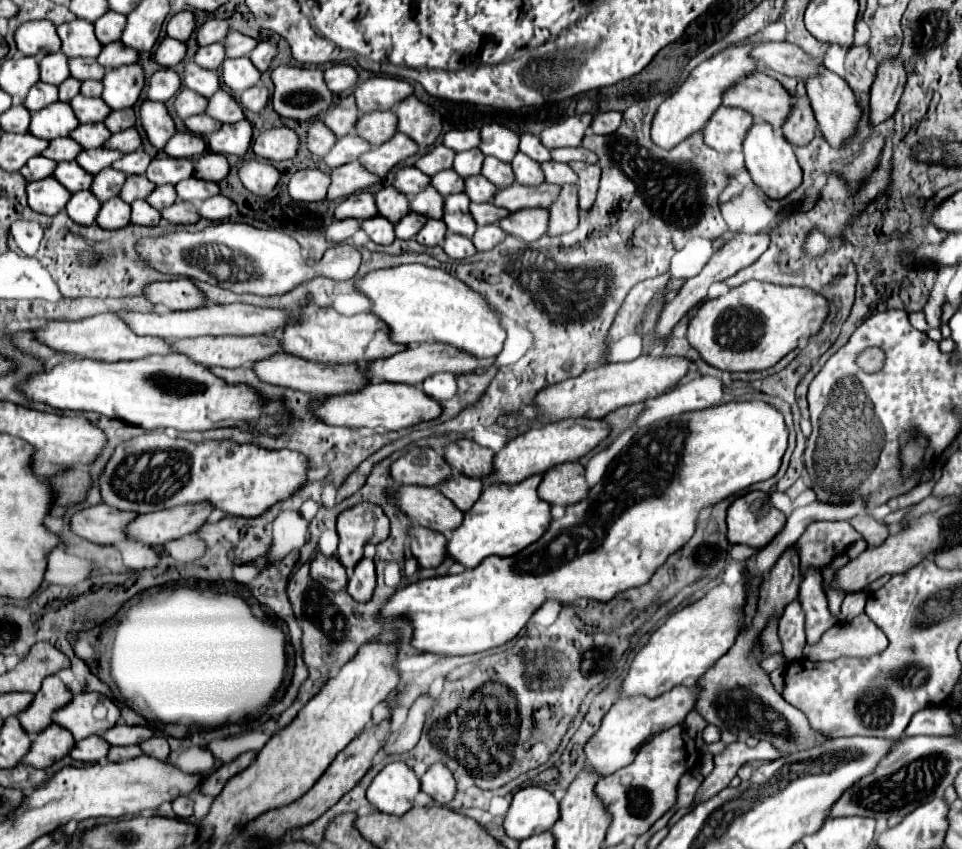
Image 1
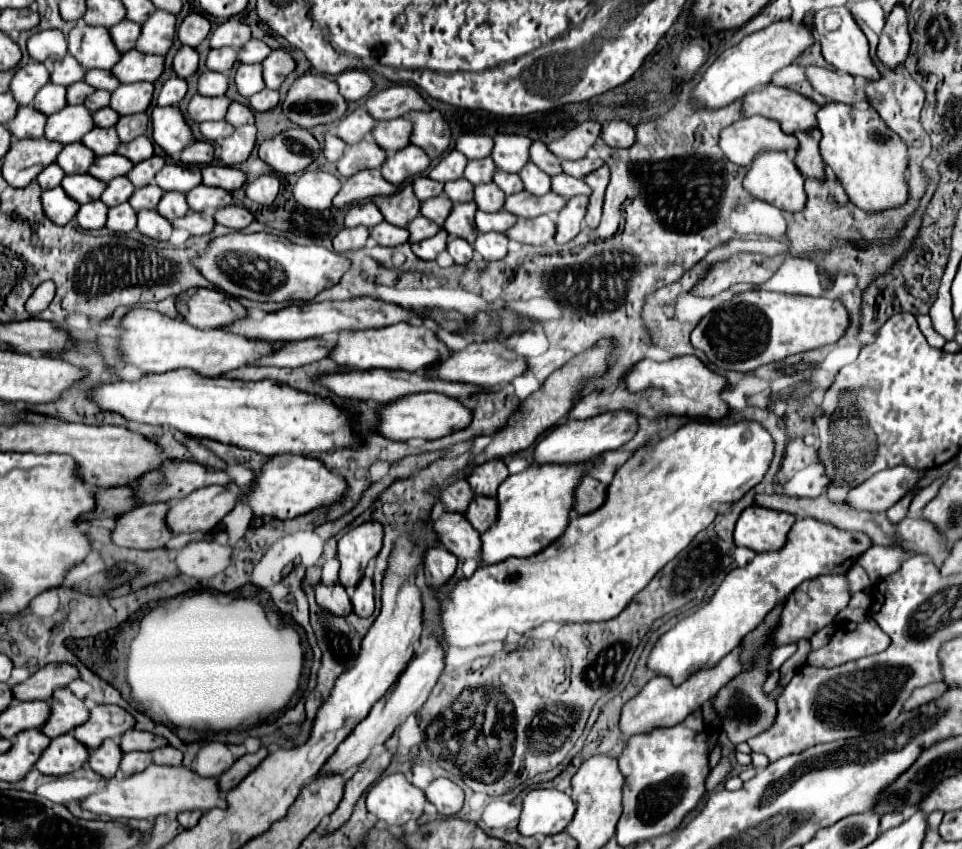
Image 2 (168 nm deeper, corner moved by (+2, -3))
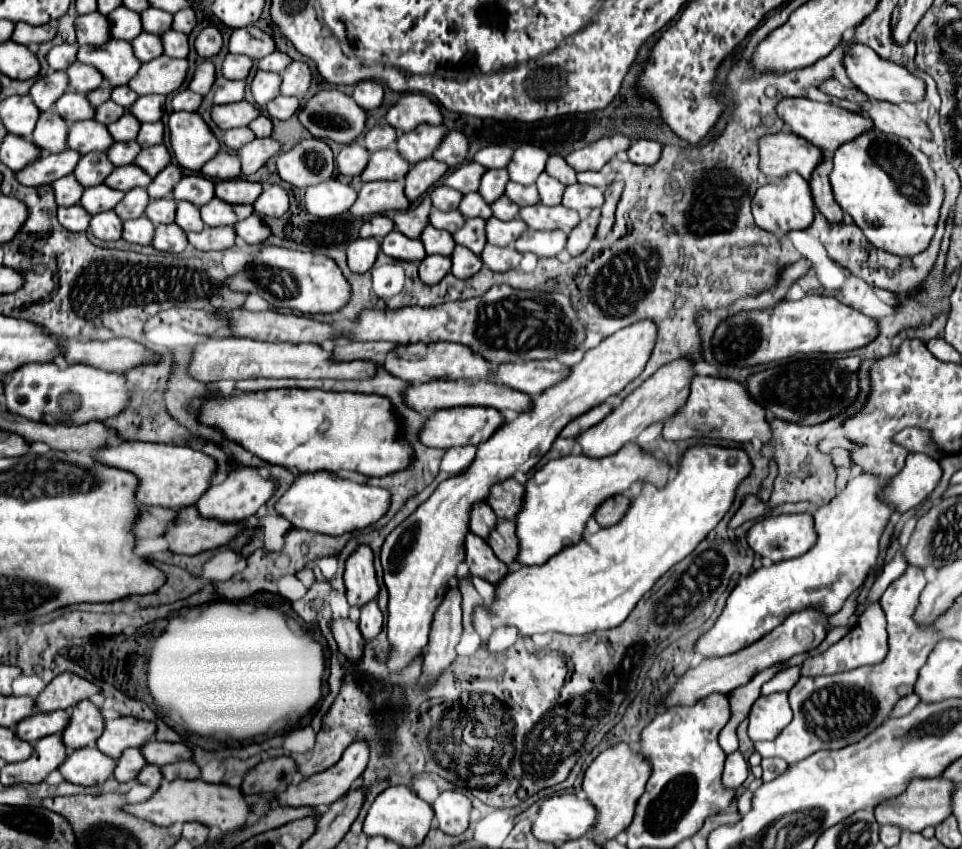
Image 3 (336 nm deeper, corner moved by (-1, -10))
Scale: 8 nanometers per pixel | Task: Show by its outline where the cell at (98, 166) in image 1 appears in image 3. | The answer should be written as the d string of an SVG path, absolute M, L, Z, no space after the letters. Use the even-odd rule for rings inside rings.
M129 164L129 166L119 166L113 170L113 174L105 180L105 184L109 188L121 190L121 192L129 192L135 186L147 186L151 184L151 176L147 172L143 172L143 168L139 168L137 164Z

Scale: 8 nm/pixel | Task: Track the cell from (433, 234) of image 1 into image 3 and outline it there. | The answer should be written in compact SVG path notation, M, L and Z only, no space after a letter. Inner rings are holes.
M427 256L421 264L419 264L419 278L425 284L439 284L439 280L443 280L443 276L447 276L447 272L451 270L451 258L447 256Z

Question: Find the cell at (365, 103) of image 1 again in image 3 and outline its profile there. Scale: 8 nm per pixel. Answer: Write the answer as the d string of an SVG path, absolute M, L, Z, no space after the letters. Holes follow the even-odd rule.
M405 94L389 112L387 122L397 132L411 132L419 124L439 126L443 122L439 106L423 94Z

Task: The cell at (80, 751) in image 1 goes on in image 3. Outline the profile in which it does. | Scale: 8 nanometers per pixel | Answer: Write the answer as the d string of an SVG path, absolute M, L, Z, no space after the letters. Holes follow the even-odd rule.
M129 748L127 752L123 752L123 756L117 760L117 768L115 768L115 780L119 782L129 782L133 778L139 776L139 772L147 766L145 756L141 754L139 748Z

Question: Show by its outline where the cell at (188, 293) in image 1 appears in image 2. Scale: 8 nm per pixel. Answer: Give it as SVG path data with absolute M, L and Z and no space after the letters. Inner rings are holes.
M186 289L182 295L178 313L186 323L198 329L224 327L244 317L244 307L218 289Z

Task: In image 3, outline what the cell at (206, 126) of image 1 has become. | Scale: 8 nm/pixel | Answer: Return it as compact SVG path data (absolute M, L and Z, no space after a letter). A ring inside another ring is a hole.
M231 128L223 132L223 142L231 150L239 150L243 144L249 144L255 138L255 134L249 128Z

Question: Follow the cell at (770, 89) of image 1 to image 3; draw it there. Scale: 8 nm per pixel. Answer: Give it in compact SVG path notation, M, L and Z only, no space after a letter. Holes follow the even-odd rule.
M785 98L777 106L777 114L791 128L791 132L809 140L811 144L815 144L817 148L821 148L829 154L833 154L835 148L839 148L839 144L845 144L847 140L853 140L855 136L861 136L863 132L869 132L873 128L873 124L871 124L871 120L867 120L867 116L843 110L835 104L813 102L809 98Z

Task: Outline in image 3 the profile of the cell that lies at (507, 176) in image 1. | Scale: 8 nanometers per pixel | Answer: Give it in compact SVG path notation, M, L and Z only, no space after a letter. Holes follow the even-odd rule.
M509 182L505 194L519 206L535 206L539 202L539 192L537 192L535 184L533 186L521 186L521 184Z

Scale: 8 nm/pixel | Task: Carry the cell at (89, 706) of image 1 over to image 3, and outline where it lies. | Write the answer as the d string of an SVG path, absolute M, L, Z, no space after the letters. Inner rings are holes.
M131 716L107 720L105 730L97 740L97 748L103 754L119 760L123 750L141 748L143 744L147 744L155 736L155 732L157 732L157 726L153 722L137 720Z

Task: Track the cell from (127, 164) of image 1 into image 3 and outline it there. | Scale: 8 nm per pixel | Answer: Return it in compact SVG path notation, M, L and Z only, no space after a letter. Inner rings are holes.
M169 164L165 170L161 170L153 182L147 186L147 192L151 196L151 200L159 200L171 194L171 188L175 188L175 184L183 178L183 170L179 166Z

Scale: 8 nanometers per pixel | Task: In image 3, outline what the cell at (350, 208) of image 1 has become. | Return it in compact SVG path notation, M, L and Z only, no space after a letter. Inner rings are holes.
M373 216L369 218L363 226L361 226L361 236L363 238L377 238L377 240L383 240L383 236L387 236L391 230L395 228L393 220L389 216Z

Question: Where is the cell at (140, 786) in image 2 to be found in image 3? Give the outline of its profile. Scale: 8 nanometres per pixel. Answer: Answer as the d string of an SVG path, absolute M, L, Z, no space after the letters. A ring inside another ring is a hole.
M163 780L161 788L153 794L151 800L143 804L129 804L125 810L137 818L151 820L157 826L171 826L175 822L199 822L209 828L219 828L221 832L243 828L251 816L251 804L245 802L245 796L239 792L239 788L227 784L209 784L203 780Z

